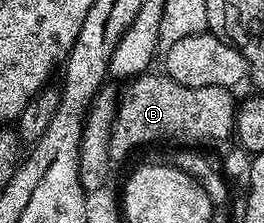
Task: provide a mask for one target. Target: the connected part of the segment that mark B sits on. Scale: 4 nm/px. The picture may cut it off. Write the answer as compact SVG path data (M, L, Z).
M167 73L137 75L127 84L119 96L114 117L114 129L110 133L110 157L113 164L127 157L131 151L144 147L147 143L168 143L164 145L204 145L200 143L224 143L233 138L236 129L236 109L238 99L226 87L187 87L174 81Z

